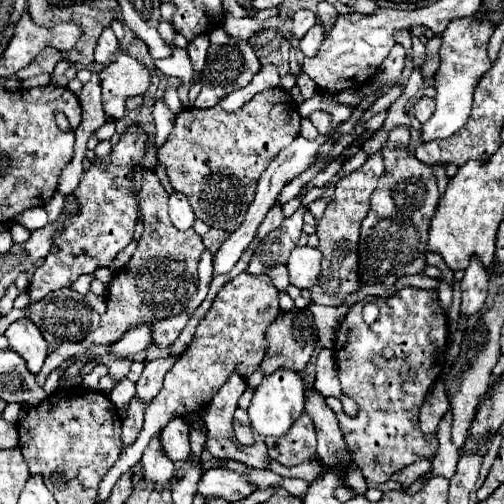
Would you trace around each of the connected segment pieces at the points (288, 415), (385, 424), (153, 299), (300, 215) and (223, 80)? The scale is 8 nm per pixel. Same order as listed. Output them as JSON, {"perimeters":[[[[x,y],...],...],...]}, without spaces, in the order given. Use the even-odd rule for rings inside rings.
{"perimeters":[[[[278,368],[276,372],[264,376],[260,386],[254,390],[252,402],[248,406],[250,426],[262,436],[284,436],[294,420],[304,412],[304,384],[298,372],[288,368]]],[[[404,286],[388,298],[366,296],[340,322],[334,340],[338,376],[344,394],[358,404],[358,414],[348,416],[338,398],[326,398],[326,404],[336,412],[346,444],[354,450],[354,460],[366,480],[382,484],[408,464],[434,456],[438,442],[420,432],[418,412],[442,372],[446,332],[446,312],[438,304],[438,294],[412,286]],[[368,302],[380,308],[380,316],[370,326],[362,320],[362,308]],[[384,348],[392,348],[394,356],[384,358]]],[[[142,170],[142,182],[140,182],[140,188],[136,190],[136,196],[138,196],[138,208],[140,208],[140,216],[144,216],[144,234],[142,238],[138,240],[138,248],[134,250],[134,256],[128,260],[128,264],[120,270],[120,272],[114,272],[112,276],[112,282],[108,284],[108,294],[106,294],[106,314],[102,316],[100,320],[100,326],[86,336],[86,340],[80,340],[80,342],[62,342],[44,362],[42,370],[38,372],[38,384],[44,384],[46,376],[66,358],[70,356],[78,356],[78,354],[84,354],[88,350],[90,344],[110,344],[112,340],[118,340],[118,336],[122,336],[122,332],[126,332],[126,328],[130,328],[130,324],[138,322],[138,320],[150,320],[150,318],[168,318],[168,316],[174,316],[178,312],[184,310],[184,306],[188,304],[190,296],[196,292],[194,288],[194,282],[196,282],[196,266],[204,250],[204,244],[201,237],[194,228],[186,230],[186,232],[180,232],[172,220],[168,218],[168,192],[164,190],[164,186],[160,184],[158,176],[152,172],[152,170]]],[[[300,206],[288,220],[284,220],[258,244],[248,266],[250,274],[264,274],[266,268],[272,268],[274,264],[286,264],[292,248],[298,244],[298,238],[302,234],[306,212],[308,206]]],[[[222,26],[214,28],[210,32],[210,48],[208,48],[206,68],[202,70],[202,78],[200,78],[202,92],[196,98],[194,106],[198,106],[198,108],[216,106],[220,98],[224,98],[226,94],[230,94],[230,92],[246,86],[254,78],[254,74],[260,70],[260,66],[262,64],[260,64],[260,60],[256,56],[256,50],[252,48],[252,44],[248,40],[230,36]]]]}

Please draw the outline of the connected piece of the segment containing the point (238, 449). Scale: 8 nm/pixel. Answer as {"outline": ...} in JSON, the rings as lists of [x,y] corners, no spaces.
{"outline":[[[232,374],[230,380],[218,390],[218,394],[214,396],[214,400],[208,404],[208,408],[204,410],[204,424],[208,428],[208,434],[206,434],[206,450],[214,456],[214,458],[232,458],[232,460],[238,460],[238,462],[244,462],[244,464],[250,464],[254,468],[268,468],[268,452],[266,452],[266,446],[264,444],[252,444],[252,446],[242,446],[236,436],[234,436],[234,428],[232,428],[232,416],[238,408],[238,400],[240,396],[244,394],[246,390],[246,380],[238,374]]]}

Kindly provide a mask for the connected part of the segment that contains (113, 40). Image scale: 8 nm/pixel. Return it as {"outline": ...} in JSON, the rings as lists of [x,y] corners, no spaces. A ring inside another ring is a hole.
{"outline":[[[106,28],[98,38],[98,44],[96,44],[96,50],[94,50],[94,60],[100,62],[100,64],[106,64],[114,58],[116,52],[118,52],[118,38],[112,32],[112,28]]]}

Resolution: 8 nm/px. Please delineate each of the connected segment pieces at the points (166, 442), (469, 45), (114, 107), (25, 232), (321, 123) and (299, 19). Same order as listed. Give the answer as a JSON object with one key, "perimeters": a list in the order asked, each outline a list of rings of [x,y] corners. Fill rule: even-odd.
{"perimeters":[[[[184,418],[170,420],[170,424],[158,434],[158,438],[164,454],[172,462],[180,462],[190,456],[190,424],[184,424]]],[[[470,16],[470,18],[456,18],[450,20],[446,30],[442,32],[442,48],[440,48],[440,68],[434,74],[434,88],[436,88],[436,110],[434,116],[422,124],[420,140],[432,142],[438,138],[448,138],[458,132],[470,114],[472,108],[472,92],[474,84],[478,84],[480,76],[492,66],[486,46],[492,36],[494,28],[486,18]]],[[[120,52],[118,60],[102,68],[100,78],[104,112],[107,116],[120,119],[126,111],[126,98],[146,94],[152,74],[138,58]]],[[[12,224],[8,230],[10,230],[12,240],[14,240],[16,244],[24,244],[24,242],[30,238],[30,230],[24,228],[22,224]]],[[[316,110],[316,112],[310,114],[310,120],[314,122],[314,126],[318,128],[320,134],[326,134],[326,132],[330,130],[332,120],[330,120],[330,114],[328,114],[328,112],[324,112],[324,110]]],[[[298,10],[292,20],[294,20],[294,26],[292,26],[294,36],[302,38],[304,32],[316,24],[316,14],[310,12],[310,10]]]]}

